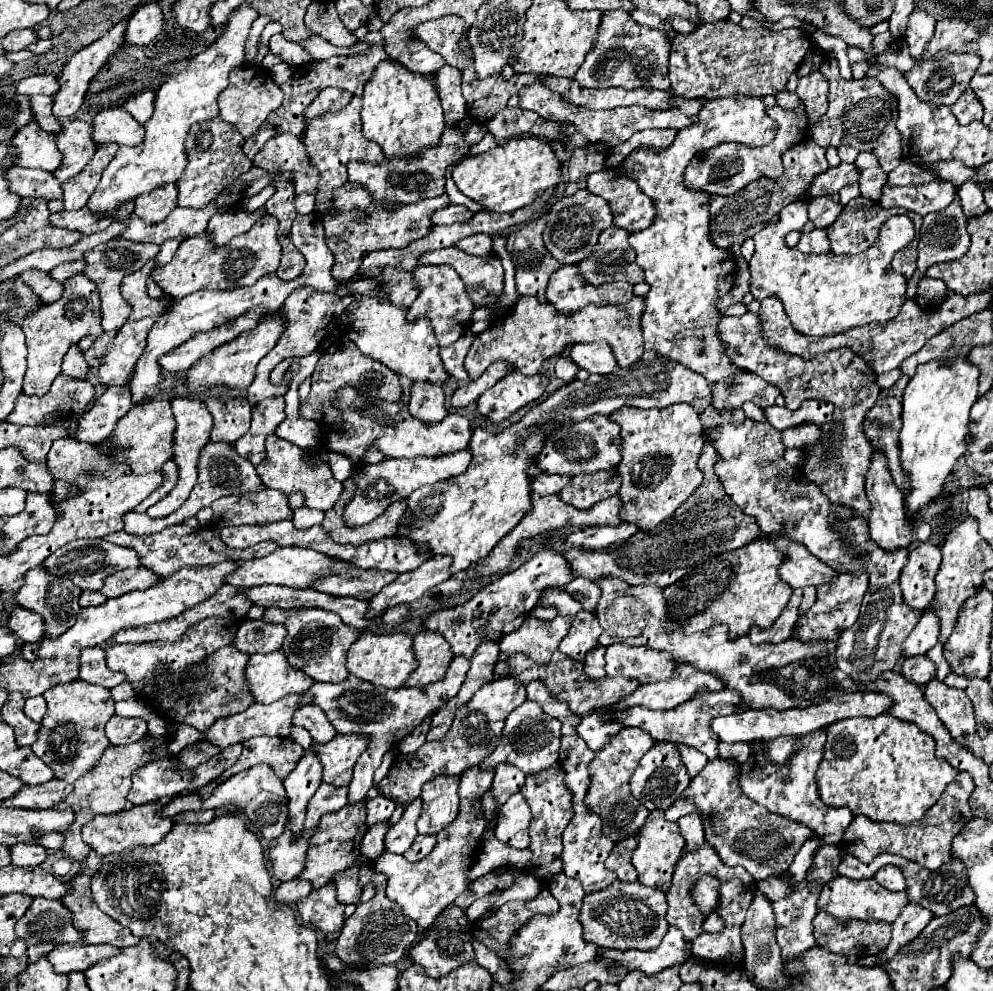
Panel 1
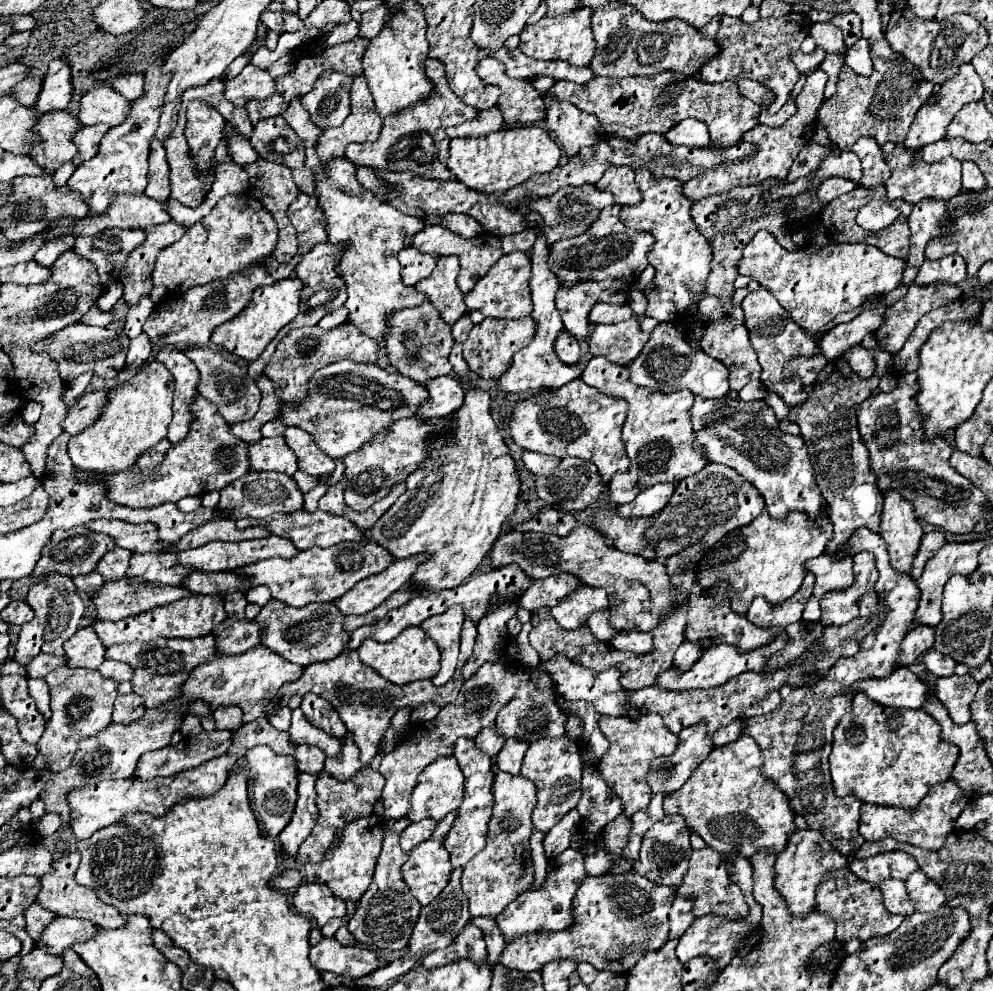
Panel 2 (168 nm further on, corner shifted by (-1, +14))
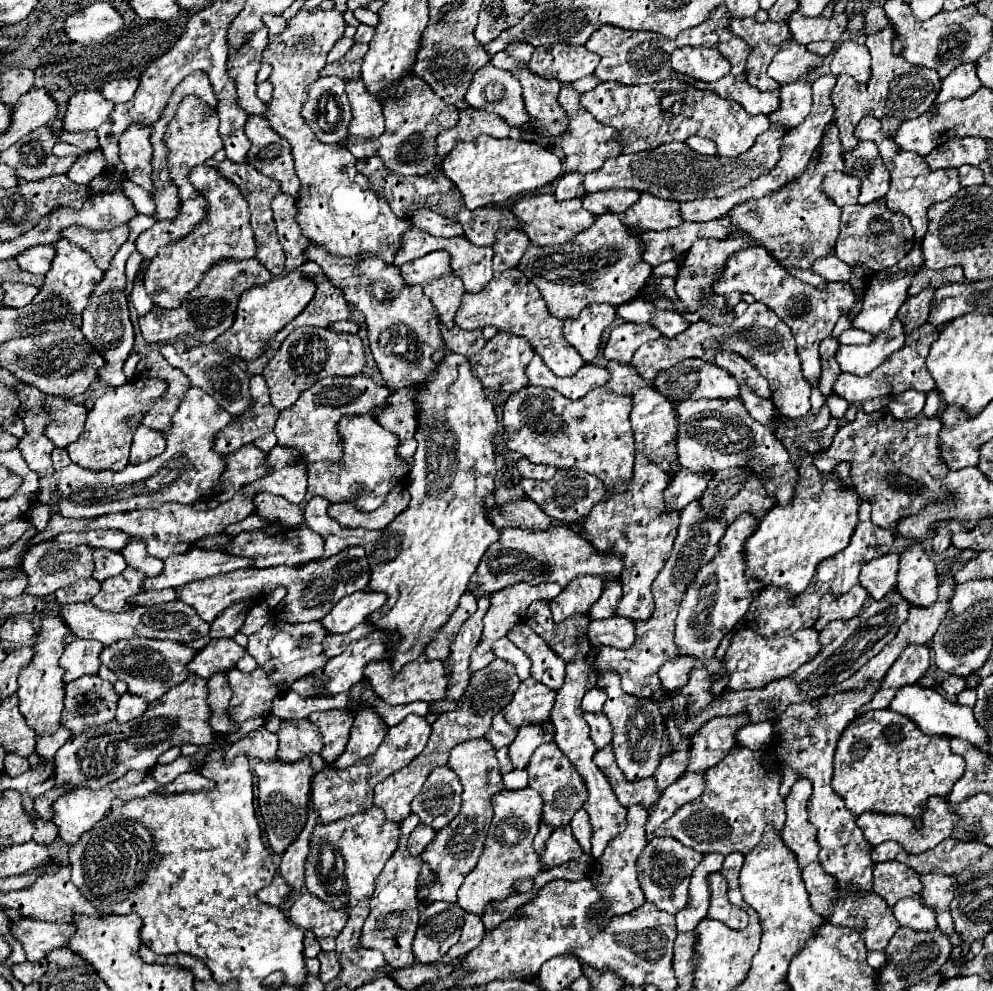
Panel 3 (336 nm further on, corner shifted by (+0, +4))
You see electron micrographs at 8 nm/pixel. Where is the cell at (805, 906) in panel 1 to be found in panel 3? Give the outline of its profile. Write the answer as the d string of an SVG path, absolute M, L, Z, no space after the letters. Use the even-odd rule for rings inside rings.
M797 780L785 798L787 806L787 822L781 832L785 846L795 854L799 868L803 870L809 862L819 862L819 846L817 846L817 830L807 820L807 800L811 794L809 780Z

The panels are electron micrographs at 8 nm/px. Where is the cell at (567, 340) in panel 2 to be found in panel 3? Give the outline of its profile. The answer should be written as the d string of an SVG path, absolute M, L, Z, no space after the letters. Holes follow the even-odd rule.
M517 268L495 272L493 278L489 280L489 286L485 286L485 290L477 294L465 294L455 314L455 324L465 330L495 326L497 330L525 336L533 346L533 350L543 358L543 362L549 366L549 370L555 376L573 376L583 366L581 356L573 346L569 346L569 342L563 336L563 330L561 330L563 320L549 314L539 290Z

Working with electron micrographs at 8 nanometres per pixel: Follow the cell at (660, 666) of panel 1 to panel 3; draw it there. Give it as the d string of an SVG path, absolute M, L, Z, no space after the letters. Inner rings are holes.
M607 618L607 620L593 620L589 624L589 640L593 644L605 644L611 648L627 650L635 642L635 624L629 618Z

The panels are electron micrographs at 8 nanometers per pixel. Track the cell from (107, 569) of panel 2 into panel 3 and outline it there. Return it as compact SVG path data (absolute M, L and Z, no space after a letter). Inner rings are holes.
M105 548L95 550L93 562L95 562L93 578L99 580L99 582L103 582L107 578L113 578L113 576L119 576L127 568L127 562L125 562L125 558L119 552L105 550Z

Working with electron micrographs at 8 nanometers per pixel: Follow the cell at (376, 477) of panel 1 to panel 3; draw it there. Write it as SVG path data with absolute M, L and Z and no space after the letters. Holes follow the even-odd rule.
M369 414L343 418L339 422L339 432L345 442L343 458L335 464L331 462L309 464L307 500L313 496L323 496L329 502L351 502L361 512L373 512L385 502L385 496L393 486L405 482L411 464L397 454L399 446L397 434L385 430Z

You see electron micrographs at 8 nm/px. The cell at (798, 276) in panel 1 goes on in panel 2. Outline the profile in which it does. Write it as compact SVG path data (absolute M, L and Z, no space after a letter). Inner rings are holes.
M762 230L744 248L738 260L738 274L750 276L786 308L792 320L808 334L820 332L836 314L858 308L868 296L882 296L900 286L904 260L890 258L882 250L866 244L830 244L820 252L804 246L786 252L776 238Z

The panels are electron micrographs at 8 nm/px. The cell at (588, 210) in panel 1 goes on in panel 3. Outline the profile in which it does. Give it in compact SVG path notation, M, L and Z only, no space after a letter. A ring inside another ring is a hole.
M551 194L523 196L521 200L515 202L513 214L519 218L519 222L523 222L525 234L537 246L561 246L561 244L573 240L579 232L587 230L595 220L595 214L589 214L589 210L585 210L581 206L581 200L571 198L565 202L557 202L557 198L553 198Z

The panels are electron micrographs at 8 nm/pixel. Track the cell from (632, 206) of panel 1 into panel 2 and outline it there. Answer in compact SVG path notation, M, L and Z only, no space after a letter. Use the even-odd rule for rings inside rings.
M614 166L608 168L602 180L594 184L598 190L608 190L614 194L616 204L620 206L634 206L638 200L642 200L642 194L638 192L638 186L634 182L634 170L626 166Z

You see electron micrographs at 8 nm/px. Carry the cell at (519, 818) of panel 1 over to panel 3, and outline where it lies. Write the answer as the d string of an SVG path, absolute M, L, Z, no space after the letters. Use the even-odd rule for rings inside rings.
M521 788L521 790L503 790L493 796L493 820L489 826L487 842L483 848L483 854L477 862L477 866L467 874L465 882L459 888L457 904L465 912L473 912L477 916L483 916L485 908L495 902L503 902L505 898L517 896L515 882L521 880L533 880L541 872L541 862L533 850L533 838L539 830L541 822L541 796L533 788Z

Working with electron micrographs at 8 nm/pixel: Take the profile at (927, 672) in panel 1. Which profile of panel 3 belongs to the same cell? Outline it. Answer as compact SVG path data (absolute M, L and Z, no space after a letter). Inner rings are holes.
M947 676L947 678L941 682L941 688L943 688L943 692L947 692L949 696L955 696L955 694L959 694L961 690L965 690L965 680L963 680L963 678L957 678L957 676Z

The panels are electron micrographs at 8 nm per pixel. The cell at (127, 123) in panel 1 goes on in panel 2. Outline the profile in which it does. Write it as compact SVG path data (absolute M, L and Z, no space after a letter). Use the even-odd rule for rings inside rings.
M102 86L84 92L84 96L80 98L78 120L84 126L94 126L94 124L116 126L122 124L128 110L130 102L124 96L120 96L108 86Z

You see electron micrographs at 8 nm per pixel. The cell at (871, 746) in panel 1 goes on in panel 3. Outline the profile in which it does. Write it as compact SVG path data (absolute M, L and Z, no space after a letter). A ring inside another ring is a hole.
M869 710L855 718L841 734L835 752L835 772L833 790L845 800L853 814L877 812L877 814L907 814L919 818L925 812L929 796L947 796L957 778L965 772L965 762L961 756L953 754L949 748L949 738L929 738L917 730L917 724L903 714L891 710Z

